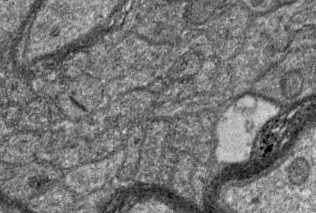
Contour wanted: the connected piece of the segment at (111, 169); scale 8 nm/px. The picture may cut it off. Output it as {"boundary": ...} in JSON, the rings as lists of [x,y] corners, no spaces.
{"boundary":[[[124,144],[111,155],[101,160],[88,160],[65,171],[61,182],[75,194],[85,196],[104,186],[117,182],[118,172],[125,160]]]}

